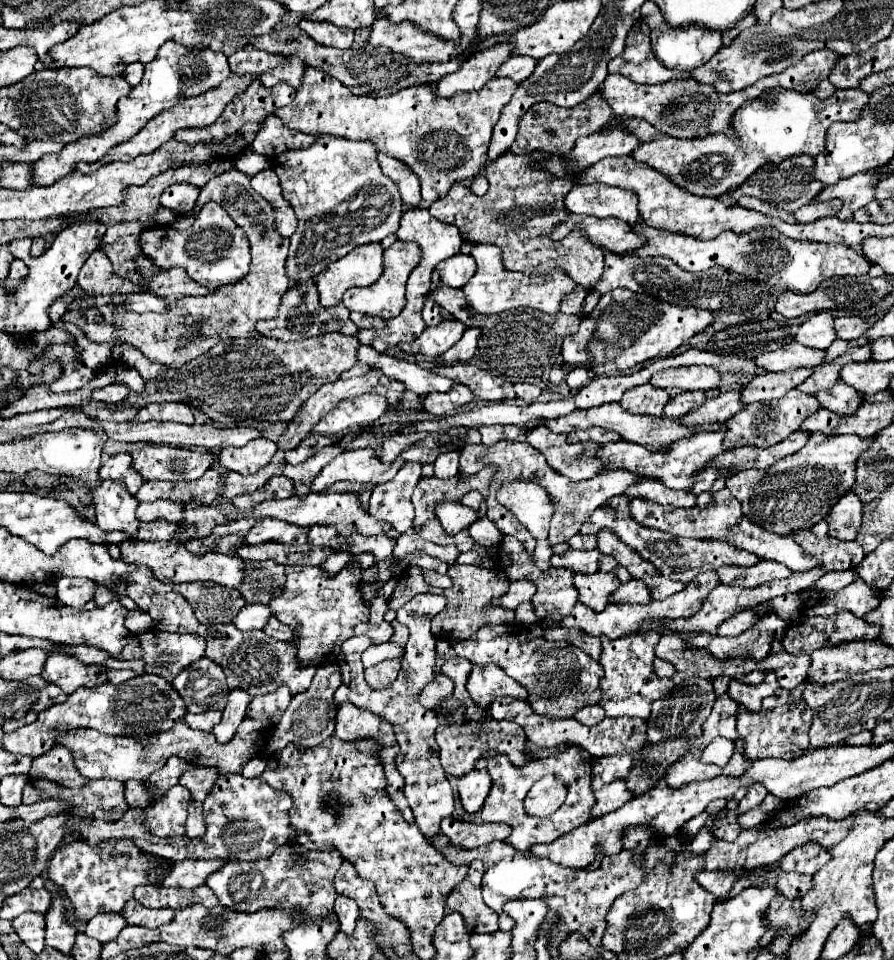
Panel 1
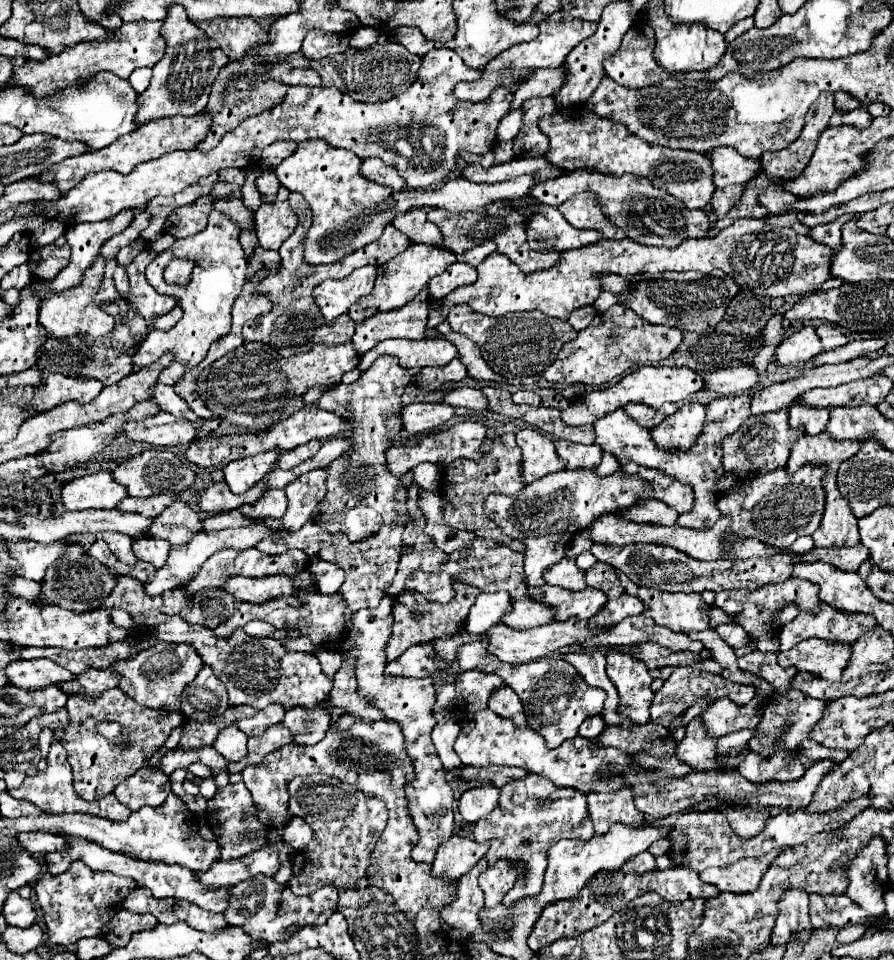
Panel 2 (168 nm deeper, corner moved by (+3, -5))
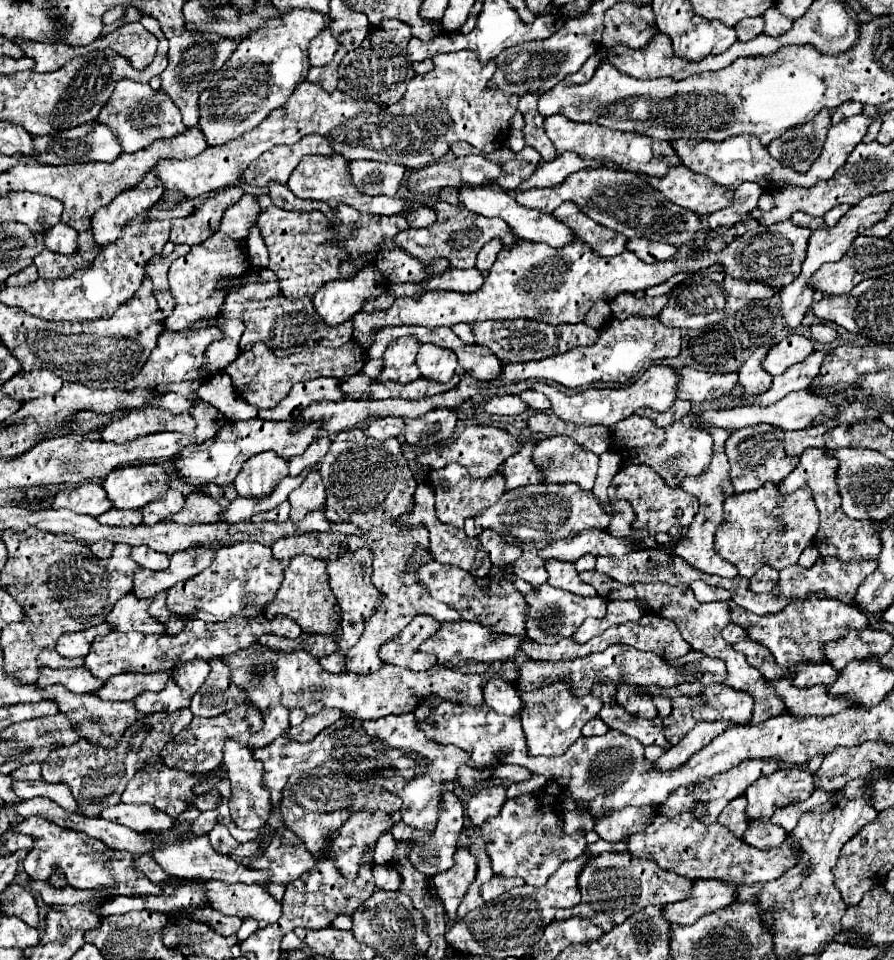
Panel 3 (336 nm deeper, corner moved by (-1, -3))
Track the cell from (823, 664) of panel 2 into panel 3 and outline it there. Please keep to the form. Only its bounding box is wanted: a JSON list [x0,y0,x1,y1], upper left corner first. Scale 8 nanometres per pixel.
[793,662,839,688]

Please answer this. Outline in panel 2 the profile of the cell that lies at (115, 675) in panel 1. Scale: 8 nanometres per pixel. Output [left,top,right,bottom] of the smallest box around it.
[111,642,203,712]

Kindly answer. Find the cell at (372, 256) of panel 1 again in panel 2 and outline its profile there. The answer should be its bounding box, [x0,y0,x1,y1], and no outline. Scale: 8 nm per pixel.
[313,266,375,322]

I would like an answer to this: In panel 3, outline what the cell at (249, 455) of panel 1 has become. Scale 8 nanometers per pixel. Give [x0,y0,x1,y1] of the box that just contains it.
[233,452,287,498]

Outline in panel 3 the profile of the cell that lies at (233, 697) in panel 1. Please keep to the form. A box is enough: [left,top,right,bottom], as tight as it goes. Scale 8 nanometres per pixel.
[223,740,271,830]

